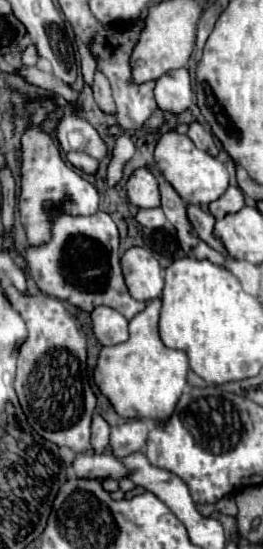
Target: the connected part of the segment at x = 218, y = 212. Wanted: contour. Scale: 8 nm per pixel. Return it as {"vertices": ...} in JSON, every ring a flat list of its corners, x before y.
{"vertices":[[228,187,226,189,226,193,220,197,220,199,216,199,216,201,212,201,210,203,210,213,216,217,216,219,222,219,224,215,228,215,228,213,236,213,236,211,240,211,244,207,244,195,242,195,242,191,238,189,238,187]]}

